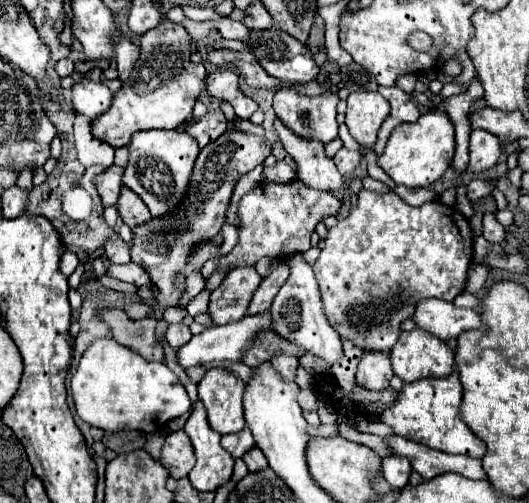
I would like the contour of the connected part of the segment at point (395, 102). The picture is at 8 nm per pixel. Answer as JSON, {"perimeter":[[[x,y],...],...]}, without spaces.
{"perimeter":[[[379,86],[378,92],[388,100],[391,110],[390,116],[384,120],[384,124],[382,124],[380,132],[378,132],[376,144],[372,146],[372,152],[376,152],[376,154],[384,152],[384,146],[386,146],[386,142],[388,142],[388,138],[390,138],[390,132],[392,132],[398,124],[402,124],[402,122],[414,122],[414,120],[418,120],[418,116],[420,116],[420,112],[418,112],[412,96],[397,86]]]}

